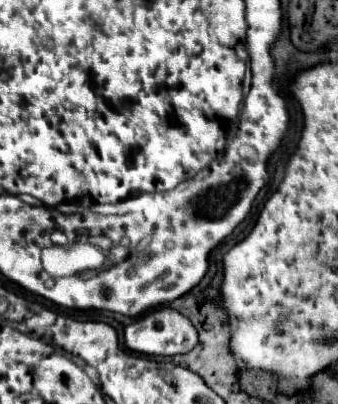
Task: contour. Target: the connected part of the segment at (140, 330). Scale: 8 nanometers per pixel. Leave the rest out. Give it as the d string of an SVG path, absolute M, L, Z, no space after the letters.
M169 307L147 313L147 315L139 317L135 323L127 325L123 331L123 339L125 339L125 347L131 351L145 353L145 355L161 355L161 357L173 357L173 355L189 353L199 343L197 331L191 325L191 321L187 317L183 317L179 311L169 309Z

